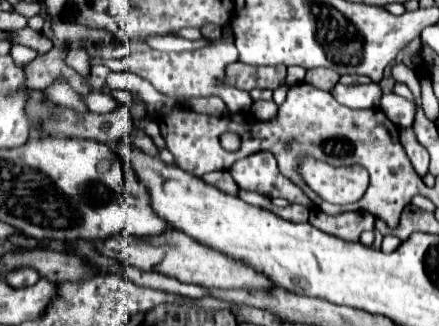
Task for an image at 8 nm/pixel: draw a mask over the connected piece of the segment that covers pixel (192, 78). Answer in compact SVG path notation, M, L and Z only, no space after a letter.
M214 43L210 47L198 49L198 51L186 51L186 53L162 53L162 51L144 51L144 53L130 53L124 59L112 61L112 67L116 71L130 71L136 73L142 79L148 79L160 93L180 99L180 97L206 97L206 95L218 95L228 111L232 113L246 113L252 105L252 99L246 91L222 85L222 77L226 67L238 60L238 50L230 43Z

